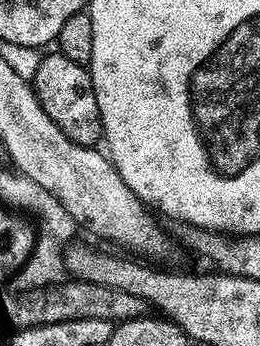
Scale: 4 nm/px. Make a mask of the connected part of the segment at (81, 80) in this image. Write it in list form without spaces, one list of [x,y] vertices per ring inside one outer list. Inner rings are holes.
[[[52,50],[49,56],[47,53],[41,59],[36,75],[30,83],[36,90],[36,97],[42,110],[50,114],[54,126],[58,126],[58,130],[62,130],[66,138],[85,146],[96,146],[101,143],[104,127],[98,114],[98,102],[94,98],[92,74],[85,65],[70,62],[70,58],[66,58],[60,51]]]

